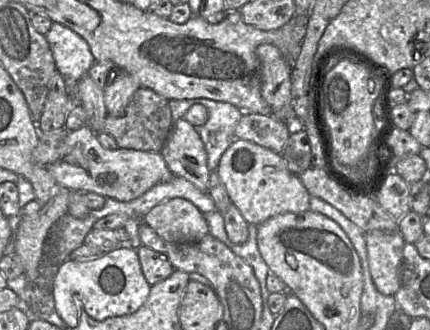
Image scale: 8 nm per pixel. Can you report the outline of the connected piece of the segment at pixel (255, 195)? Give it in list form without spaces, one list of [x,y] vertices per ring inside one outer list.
[[[235,139],[222,155],[216,171],[232,203],[248,224],[259,226],[279,214],[309,209],[310,194],[298,175],[289,171],[280,154],[266,147]]]

